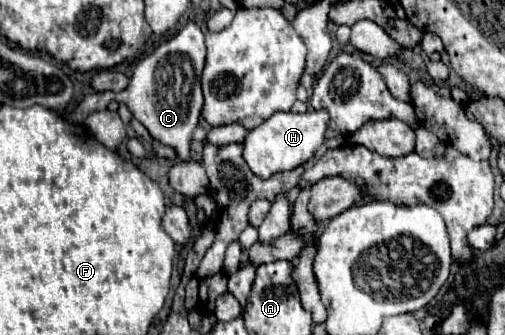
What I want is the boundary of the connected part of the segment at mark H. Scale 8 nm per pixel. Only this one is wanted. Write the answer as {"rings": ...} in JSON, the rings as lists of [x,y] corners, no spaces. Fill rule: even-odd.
{"rings":[[[312,110],[304,114],[294,112],[274,112],[264,124],[252,128],[244,136],[244,160],[248,162],[250,170],[260,176],[268,178],[276,172],[292,170],[300,164],[306,164],[324,142],[324,132],[328,128],[328,112]]]}

